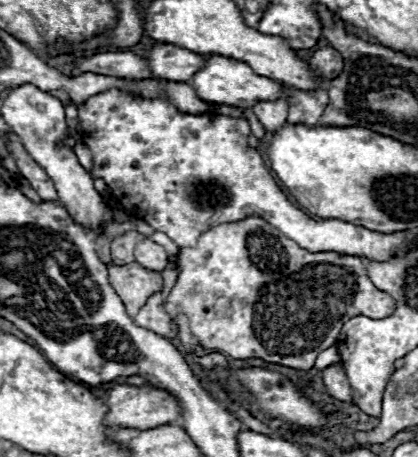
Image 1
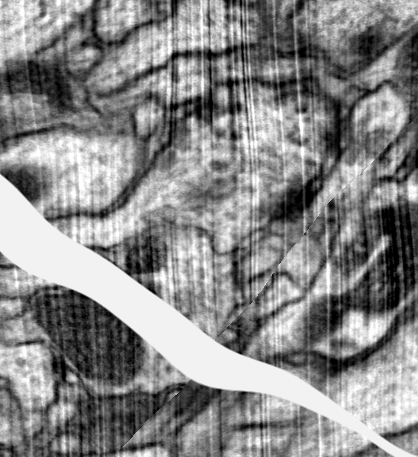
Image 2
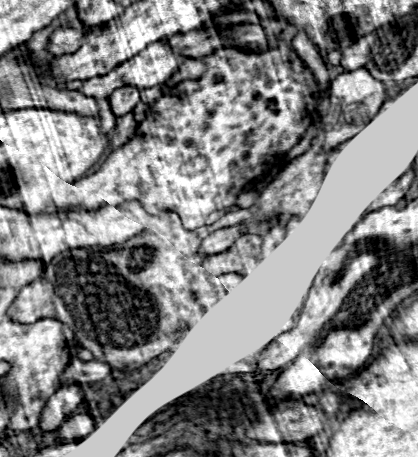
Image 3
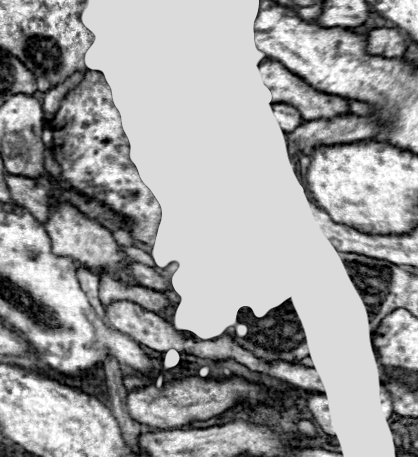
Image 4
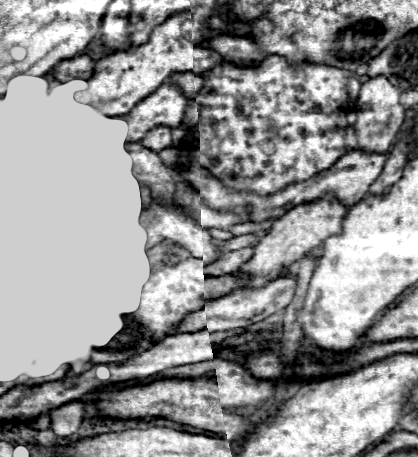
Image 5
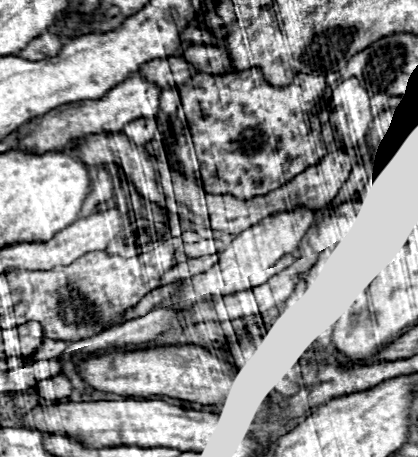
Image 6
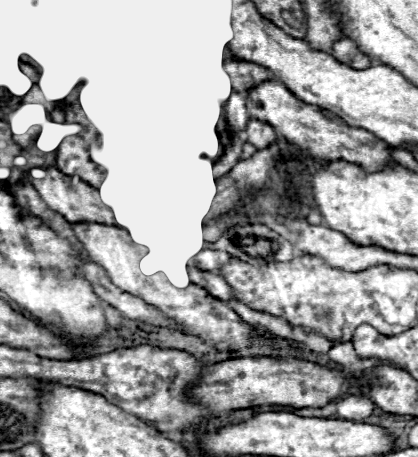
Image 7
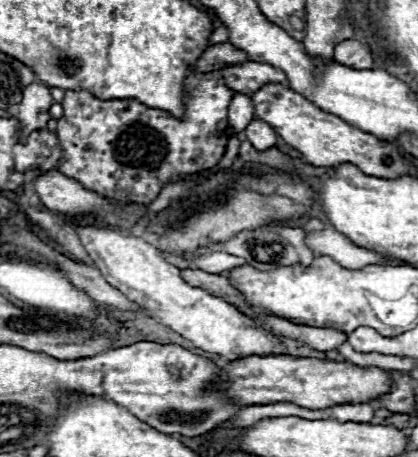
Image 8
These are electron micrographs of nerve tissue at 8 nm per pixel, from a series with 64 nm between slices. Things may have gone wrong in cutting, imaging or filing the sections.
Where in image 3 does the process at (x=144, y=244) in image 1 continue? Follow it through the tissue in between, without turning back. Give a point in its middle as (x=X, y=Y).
(x=214, y=244)

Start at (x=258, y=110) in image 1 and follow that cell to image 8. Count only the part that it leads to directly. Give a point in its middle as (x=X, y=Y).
(x=259, y=134)

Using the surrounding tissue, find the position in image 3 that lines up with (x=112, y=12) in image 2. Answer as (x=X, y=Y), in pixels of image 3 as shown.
(x=93, y=1)

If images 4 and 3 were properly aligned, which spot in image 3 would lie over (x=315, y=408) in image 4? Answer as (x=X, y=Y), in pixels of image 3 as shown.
(x=71, y=405)

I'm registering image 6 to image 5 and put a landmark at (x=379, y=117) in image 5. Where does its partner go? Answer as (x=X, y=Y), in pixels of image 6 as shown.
(x=349, y=119)

